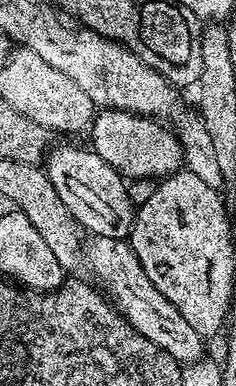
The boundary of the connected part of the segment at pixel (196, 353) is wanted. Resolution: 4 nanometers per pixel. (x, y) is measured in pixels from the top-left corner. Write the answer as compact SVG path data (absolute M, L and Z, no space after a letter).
M89 236L82 245L82 257L92 268L92 273L101 281L103 292L114 302L122 316L135 327L150 343L162 347L174 359L181 363L199 361L205 356L205 338L200 336L182 314L178 307L150 283L146 271L142 271L142 263L138 263L138 257L134 255L131 244L127 240L106 239L105 237Z

